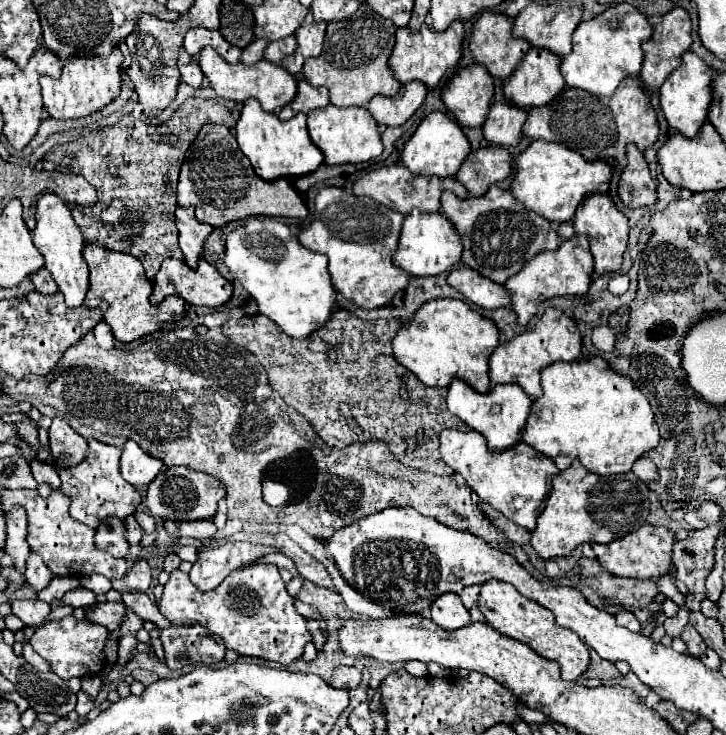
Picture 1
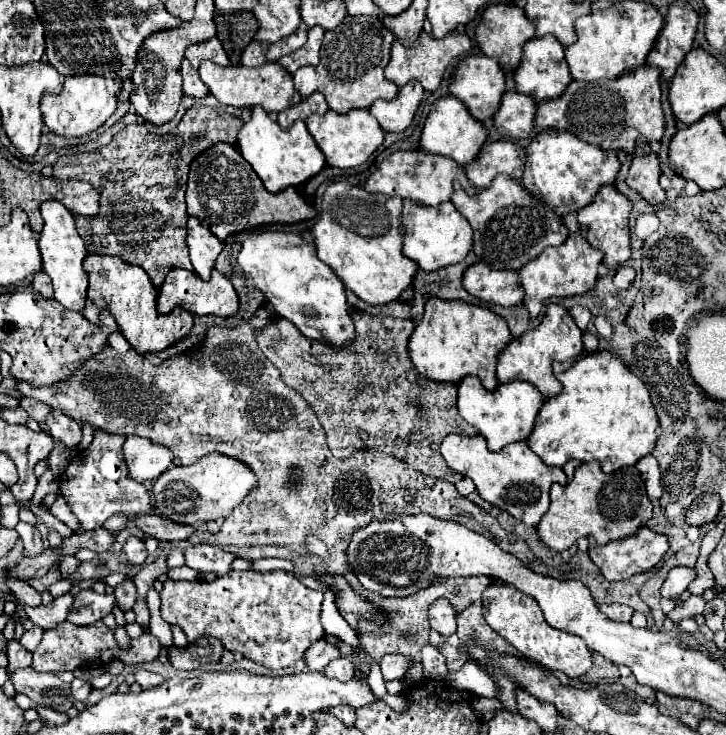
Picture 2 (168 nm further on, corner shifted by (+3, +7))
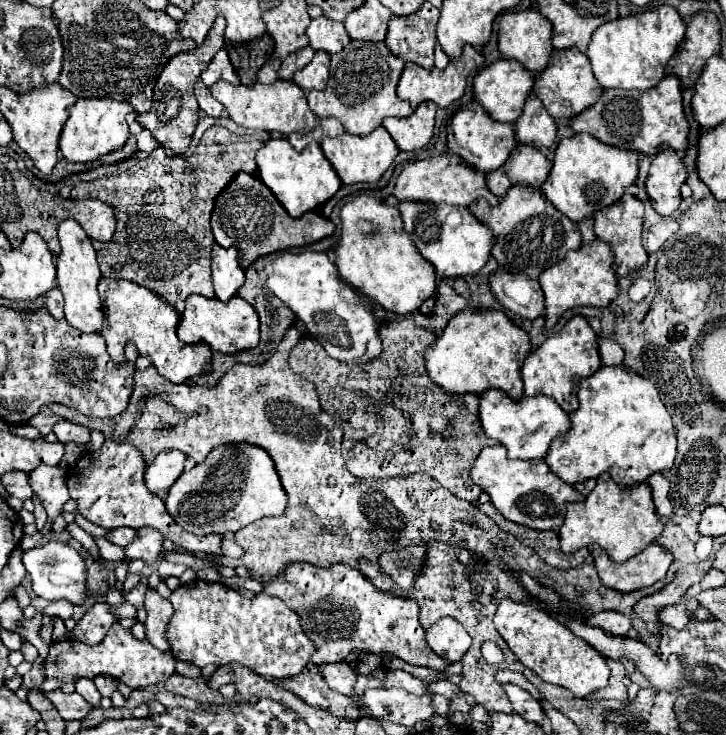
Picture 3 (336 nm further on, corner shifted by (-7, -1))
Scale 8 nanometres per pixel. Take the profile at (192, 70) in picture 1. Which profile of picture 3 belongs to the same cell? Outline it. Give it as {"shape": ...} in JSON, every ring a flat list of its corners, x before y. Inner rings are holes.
{"shape":[[198,81,198,83,196,83,194,93,196,93,198,105,200,105,200,109,202,109,202,113,204,113,204,115,208,115,208,117,222,117,224,105,212,97,210,89,208,89,202,81]]}

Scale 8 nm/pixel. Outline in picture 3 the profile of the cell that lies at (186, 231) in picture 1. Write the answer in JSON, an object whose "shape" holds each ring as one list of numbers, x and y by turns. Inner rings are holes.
{"shape":[[214,245,212,249,212,279,214,279,214,289,216,297,220,301,232,299,238,289,244,285,244,271,240,267,240,257,236,249,224,249,220,245]]}

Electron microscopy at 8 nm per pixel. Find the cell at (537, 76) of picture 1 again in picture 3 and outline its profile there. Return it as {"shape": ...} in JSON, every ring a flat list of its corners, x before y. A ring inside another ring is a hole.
{"shape":[[554,49,548,67,536,75,534,83,534,95,544,103,554,119,562,121,568,121,580,115,588,105,594,105,600,99,602,91,602,85,596,81,592,67,588,65,588,57,578,49]]}

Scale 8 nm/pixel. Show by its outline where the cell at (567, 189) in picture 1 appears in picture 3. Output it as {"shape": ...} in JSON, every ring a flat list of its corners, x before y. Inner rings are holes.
{"shape":[[578,133,574,137,566,137,556,149,554,167,548,181,542,185,542,193,560,213,572,221,580,221,620,201,624,191,638,177,638,155,640,153,634,149,620,149,596,141,592,135]]}

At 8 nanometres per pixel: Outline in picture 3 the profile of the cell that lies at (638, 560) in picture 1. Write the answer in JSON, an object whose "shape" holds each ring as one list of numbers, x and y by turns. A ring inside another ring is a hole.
{"shape":[[656,543,648,545,640,555,628,559,626,563,614,563,598,545,594,545,590,553,594,557,594,567,602,585,620,593,650,587,656,581,664,579,674,559,672,553,668,553,664,547]]}

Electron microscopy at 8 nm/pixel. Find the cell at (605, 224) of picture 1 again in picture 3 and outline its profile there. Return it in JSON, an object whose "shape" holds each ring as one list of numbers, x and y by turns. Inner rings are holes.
{"shape":[[626,193,618,203,610,205,594,215,594,231,600,239,604,239,606,243,612,245,620,277,628,277,634,271,640,271,646,267,648,253,642,247,642,223,644,223,644,203,640,199,636,199,632,193]]}

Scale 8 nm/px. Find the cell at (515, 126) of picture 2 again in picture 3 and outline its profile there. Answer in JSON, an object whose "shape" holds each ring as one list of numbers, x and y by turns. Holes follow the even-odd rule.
{"shape":[[532,97,524,105,524,113,514,123,516,139,526,145,534,145,538,149,552,147,556,139,556,123,544,109,538,97]]}

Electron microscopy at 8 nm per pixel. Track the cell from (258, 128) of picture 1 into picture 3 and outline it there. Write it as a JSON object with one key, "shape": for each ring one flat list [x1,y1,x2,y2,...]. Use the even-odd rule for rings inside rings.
{"shape":[[270,139,268,143,264,143,264,149,258,151,256,163,258,177,264,181,264,185,268,185,268,189,272,189,290,217,302,217,304,213,324,205,342,185,316,141,312,141,304,149,304,153,298,153,286,139]]}

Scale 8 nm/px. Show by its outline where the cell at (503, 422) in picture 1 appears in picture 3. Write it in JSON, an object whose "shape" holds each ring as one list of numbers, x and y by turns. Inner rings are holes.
{"shape":[[488,389,486,393,480,395,480,421,484,433,508,449,510,459,530,459,530,461,544,459,548,455,550,443,570,429,568,413,564,413,560,405,552,401,552,397,536,395,512,401,500,389]]}

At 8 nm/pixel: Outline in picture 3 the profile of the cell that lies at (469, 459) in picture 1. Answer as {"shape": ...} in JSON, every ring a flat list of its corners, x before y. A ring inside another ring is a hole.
{"shape":[[504,445,482,449,482,453,478,455,472,467,472,481,490,495,494,507,508,521,520,523,530,529,540,529,540,531,560,529,566,515,566,503,584,499,584,495,580,495,572,485,556,477,548,469,546,461,518,461,518,459,512,461,508,459]]}

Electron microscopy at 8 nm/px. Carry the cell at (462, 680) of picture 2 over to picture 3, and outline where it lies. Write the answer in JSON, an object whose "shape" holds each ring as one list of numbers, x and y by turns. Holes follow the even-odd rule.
{"shape":[[442,679,442,681,432,683,432,687,428,687,428,689,430,689,428,695,436,695,436,693,438,693,438,695,444,695,444,697,448,697,448,699,452,699,456,691,460,691,460,687,458,687,458,685,452,685,448,679]]}

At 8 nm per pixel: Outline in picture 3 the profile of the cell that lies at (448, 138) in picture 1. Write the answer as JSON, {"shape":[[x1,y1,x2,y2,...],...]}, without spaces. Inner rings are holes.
{"shape":[[476,101,468,103,452,117,450,131,448,131,448,151,458,153,466,163,480,169,482,173,492,173,498,167,502,167,508,161,508,157,516,145,518,143,516,143,516,135,514,135,514,125,494,121,492,117,488,117,488,113]]}

